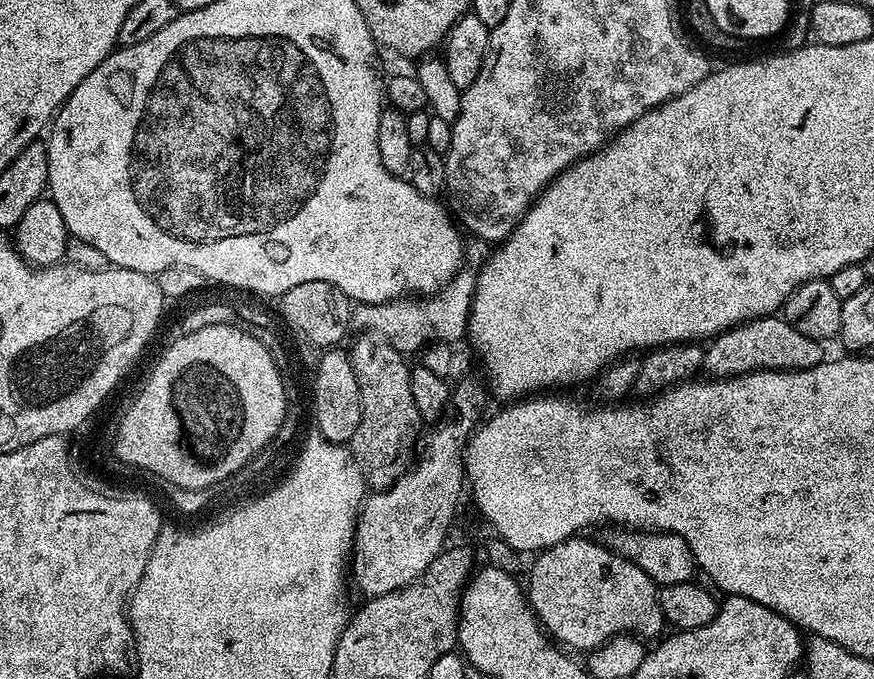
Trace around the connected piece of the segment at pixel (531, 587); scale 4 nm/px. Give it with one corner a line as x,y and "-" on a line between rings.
577,534
543,549
533,560
536,561
532,564
528,584
526,580
528,602
545,633
565,649
595,650
615,636
632,633
641,638
649,638
656,635
659,637
665,631
663,628
666,628
666,621
657,584
648,577
646,570
613,552
607,543
600,541
599,544
596,540
587,540
584,534

